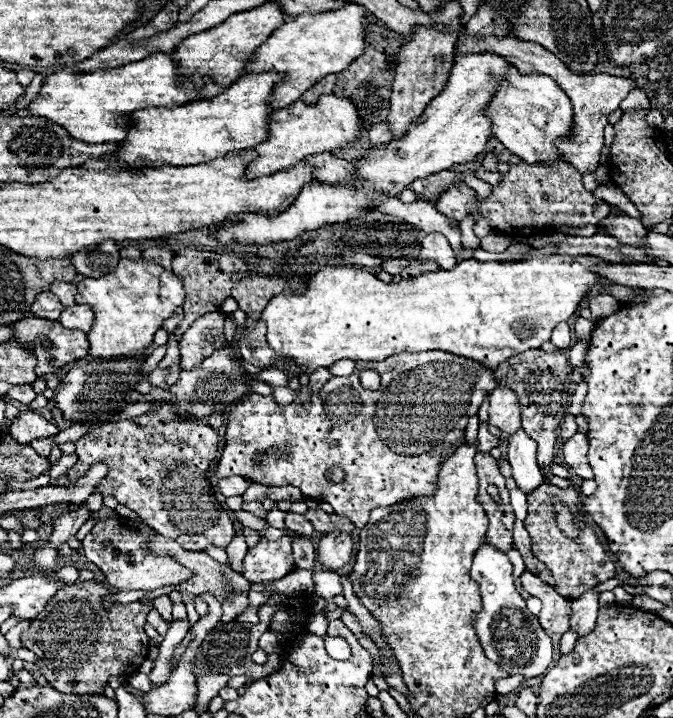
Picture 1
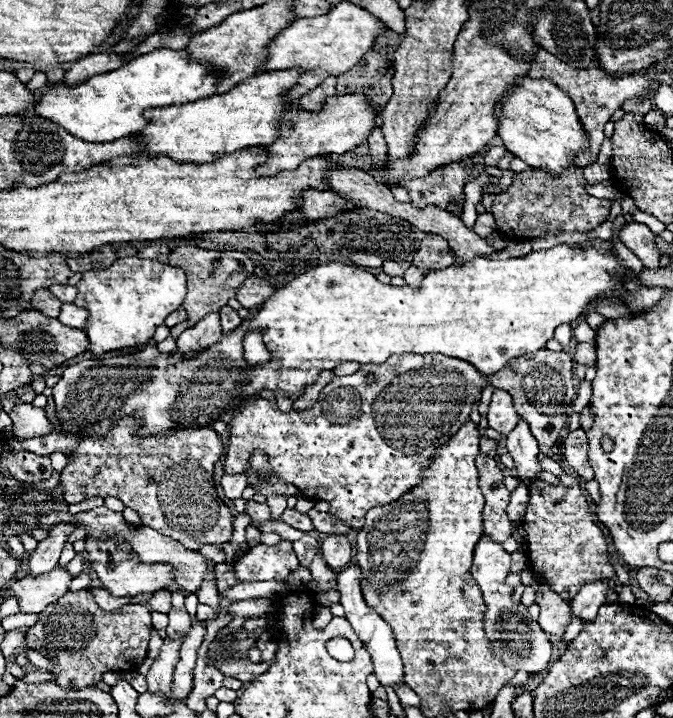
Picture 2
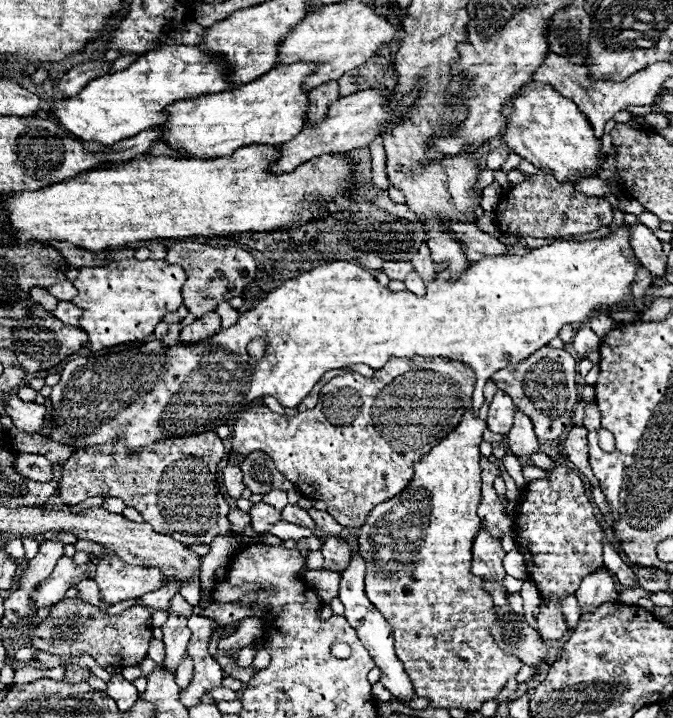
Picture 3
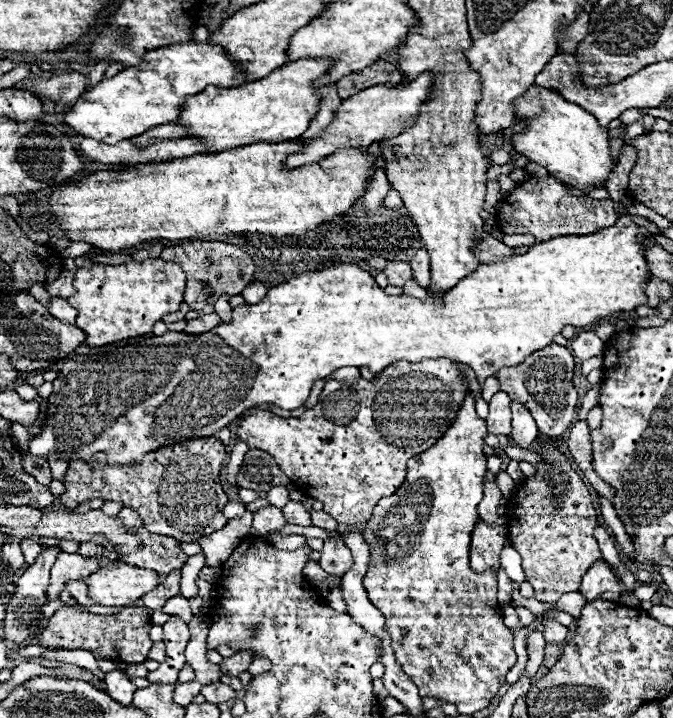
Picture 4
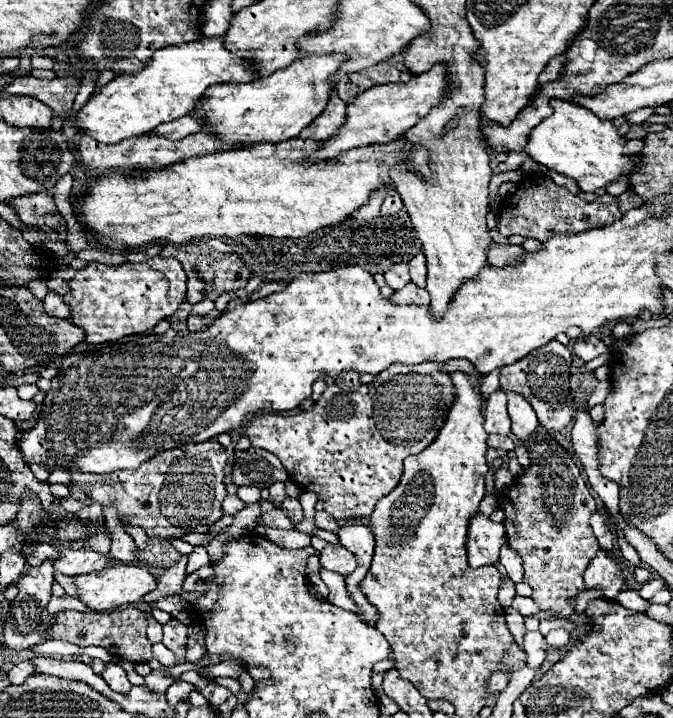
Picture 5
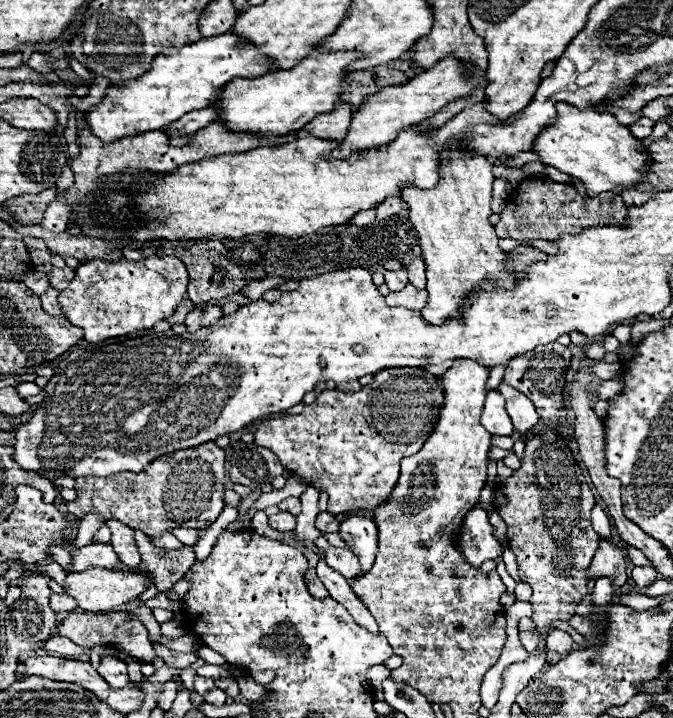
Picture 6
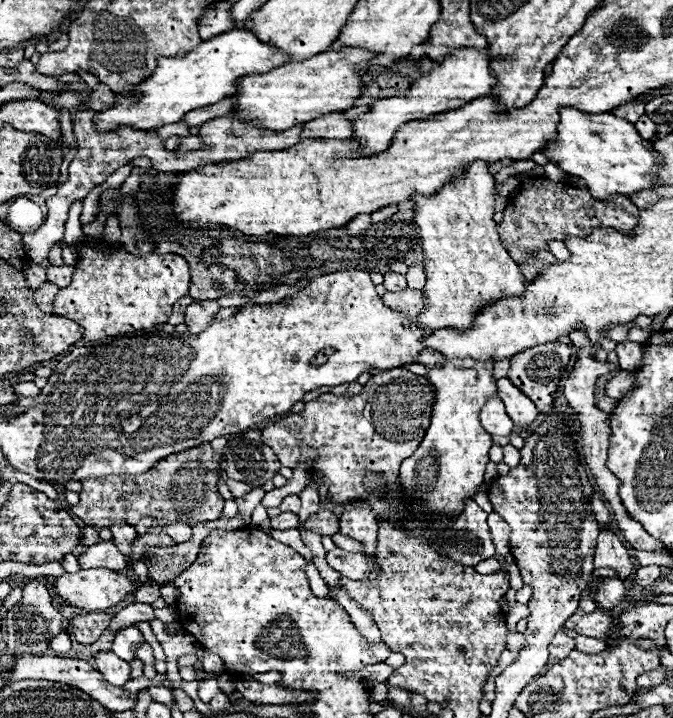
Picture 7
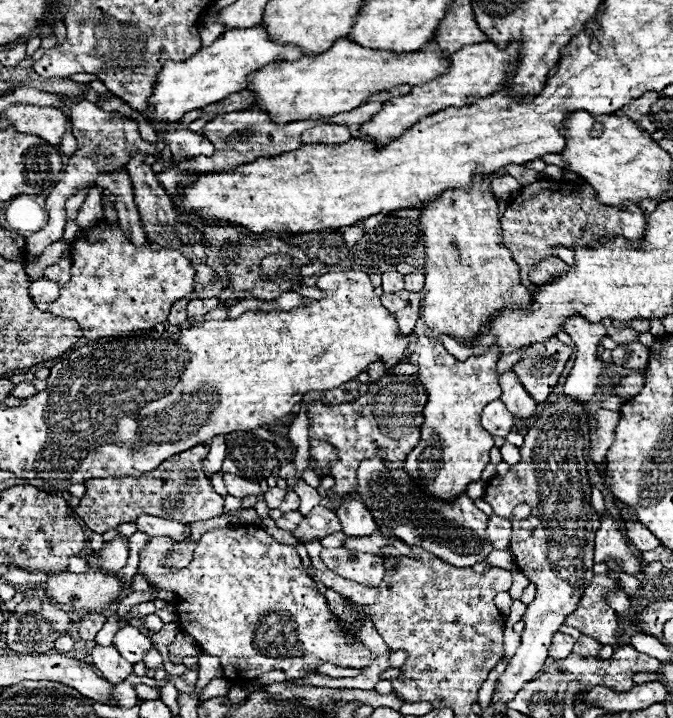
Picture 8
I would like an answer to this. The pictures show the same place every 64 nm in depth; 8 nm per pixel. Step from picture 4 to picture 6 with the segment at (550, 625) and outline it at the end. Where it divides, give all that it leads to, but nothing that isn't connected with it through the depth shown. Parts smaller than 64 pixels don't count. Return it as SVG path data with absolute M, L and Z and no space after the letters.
M554 630L554 632L550 632L548 638L546 638L546 648L548 648L550 652L560 654L560 656L566 656L566 654L572 650L572 646L574 646L572 636L566 634L566 632L562 632L562 630Z

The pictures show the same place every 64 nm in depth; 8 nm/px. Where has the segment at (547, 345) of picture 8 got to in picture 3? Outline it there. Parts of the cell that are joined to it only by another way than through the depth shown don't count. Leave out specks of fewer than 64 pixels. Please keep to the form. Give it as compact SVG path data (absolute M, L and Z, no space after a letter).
M544 346L540 352L534 352L528 356L528 360L502 368L492 376L496 386L514 400L514 406L520 408L534 424L536 436L540 442L552 442L562 436L562 432L572 422L572 412L578 404L578 392L576 392L576 360L570 352L562 348L550 348Z

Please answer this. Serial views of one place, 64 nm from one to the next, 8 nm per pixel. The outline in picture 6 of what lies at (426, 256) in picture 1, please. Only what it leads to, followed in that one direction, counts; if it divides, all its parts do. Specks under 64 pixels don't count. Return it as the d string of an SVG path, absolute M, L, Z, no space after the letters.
M422 258L412 260L412 262L408 264L408 280L410 280L412 286L424 288L424 284L426 284L426 274L424 274L424 262L422 262Z

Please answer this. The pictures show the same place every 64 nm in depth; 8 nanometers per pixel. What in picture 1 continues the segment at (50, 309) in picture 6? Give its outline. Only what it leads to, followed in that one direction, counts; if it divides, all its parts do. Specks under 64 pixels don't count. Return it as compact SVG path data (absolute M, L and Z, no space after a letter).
M76 304L76 306L68 306L64 308L62 316L60 316L60 324L64 328L70 328L70 330L82 330L82 332L88 332L90 326L92 326L92 310L84 304Z

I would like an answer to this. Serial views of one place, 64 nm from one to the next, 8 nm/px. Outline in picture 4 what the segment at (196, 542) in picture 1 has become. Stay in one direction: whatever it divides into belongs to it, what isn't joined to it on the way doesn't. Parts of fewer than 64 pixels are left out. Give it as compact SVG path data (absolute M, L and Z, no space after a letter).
M214 436L210 438L200 438L200 440L186 440L184 444L174 444L174 446L164 446L156 452L150 452L142 462L136 466L96 466L90 468L80 460L72 460L64 486L66 492L60 496L60 504L74 510L78 504L86 500L118 500L122 506L132 508L138 512L142 524L148 528L148 532L160 532L164 536L172 536L178 542L192 542L196 538L204 538L220 528L226 526L228 518L224 516L224 506L228 502L228 496L222 490L220 484L220 468L226 458L226 448L220 440Z

